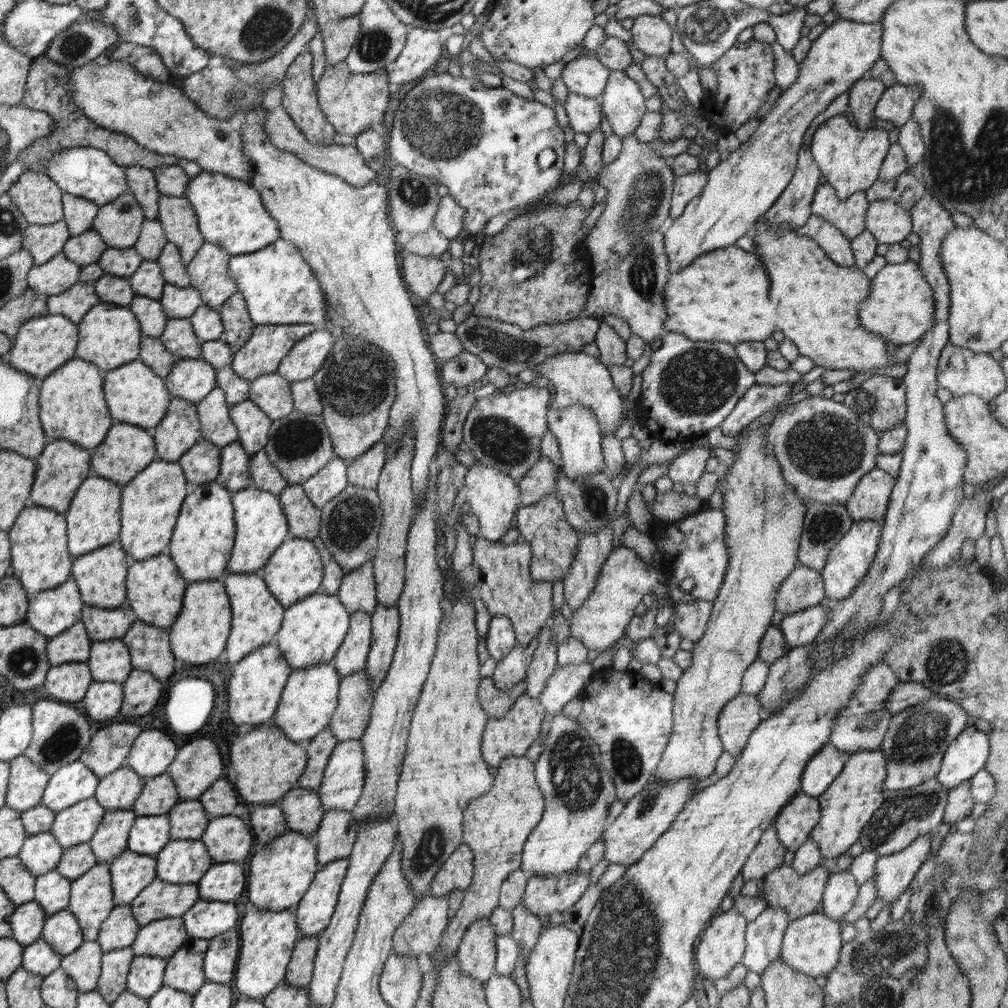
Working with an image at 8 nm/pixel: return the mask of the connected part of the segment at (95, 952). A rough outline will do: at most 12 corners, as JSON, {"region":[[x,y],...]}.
{"region":[[84,941],[61,969],[80,993],[97,987],[103,953]]}

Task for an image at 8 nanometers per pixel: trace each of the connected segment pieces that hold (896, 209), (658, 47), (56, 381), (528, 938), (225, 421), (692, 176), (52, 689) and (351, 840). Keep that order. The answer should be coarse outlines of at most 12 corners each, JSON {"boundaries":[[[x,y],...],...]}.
{"boundaries":[[[870,202],[865,229],[882,244],[913,233],[910,212]],[[640,14],[630,29],[646,57],[671,52],[673,29],[661,15]],[[75,358],[43,379],[49,440],[87,450],[116,424],[104,373]],[[522,902],[511,910],[512,938],[527,958],[542,922]],[[223,390],[197,405],[201,436],[216,446],[236,442]],[[707,174],[676,177],[670,218],[679,218],[689,202],[702,192]],[[87,663],[48,669],[44,688],[55,701],[83,701],[92,681]],[[329,810],[313,835],[319,868],[349,858],[357,825]]]}

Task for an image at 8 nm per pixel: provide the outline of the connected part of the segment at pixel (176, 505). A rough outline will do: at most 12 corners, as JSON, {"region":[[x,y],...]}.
{"region":[[178,461],[122,486],[118,541],[133,561],[166,552],[186,496]]}

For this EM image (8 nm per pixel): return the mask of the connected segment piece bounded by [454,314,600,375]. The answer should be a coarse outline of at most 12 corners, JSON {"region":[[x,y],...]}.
{"region":[[471,314],[454,334],[486,366],[518,375],[582,352],[600,318],[522,330]]}

